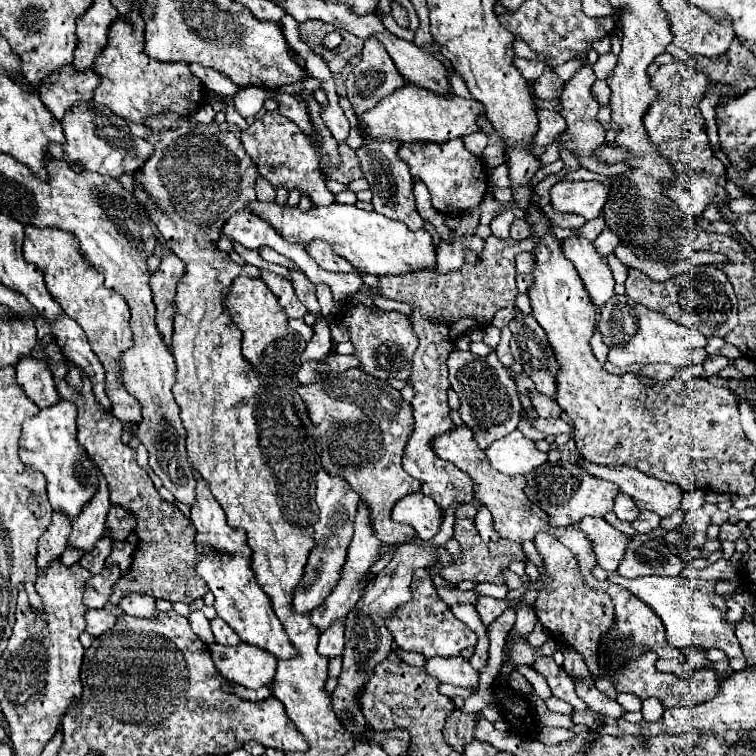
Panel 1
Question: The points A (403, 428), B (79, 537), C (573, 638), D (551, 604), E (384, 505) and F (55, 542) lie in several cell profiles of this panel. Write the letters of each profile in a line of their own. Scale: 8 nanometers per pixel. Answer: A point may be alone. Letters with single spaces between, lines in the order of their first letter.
A E
B
C D
F

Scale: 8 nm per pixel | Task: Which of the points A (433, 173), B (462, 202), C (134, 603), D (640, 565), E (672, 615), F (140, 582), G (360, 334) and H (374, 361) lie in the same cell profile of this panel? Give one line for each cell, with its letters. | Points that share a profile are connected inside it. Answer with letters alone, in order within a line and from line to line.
A B
C
D
E
F
G H

